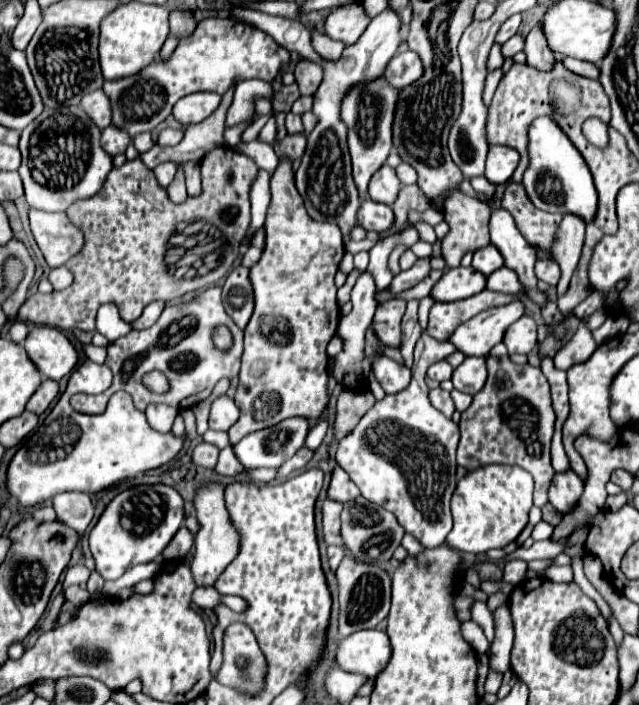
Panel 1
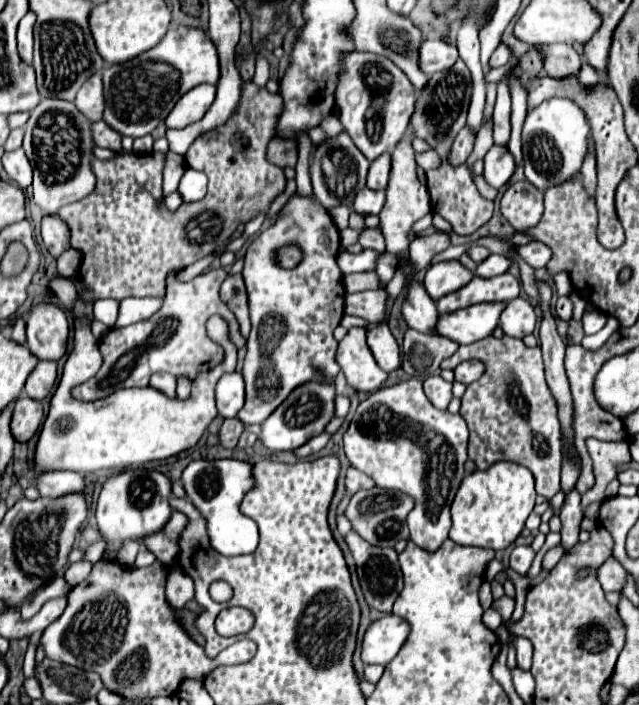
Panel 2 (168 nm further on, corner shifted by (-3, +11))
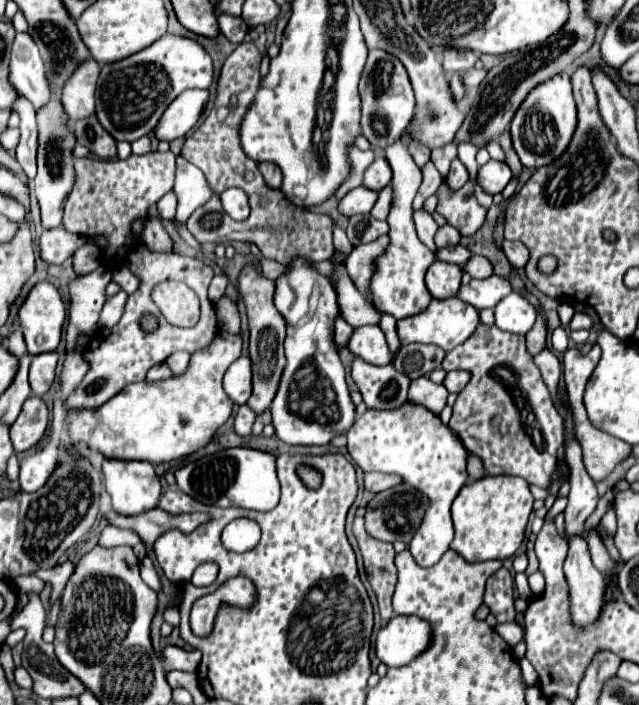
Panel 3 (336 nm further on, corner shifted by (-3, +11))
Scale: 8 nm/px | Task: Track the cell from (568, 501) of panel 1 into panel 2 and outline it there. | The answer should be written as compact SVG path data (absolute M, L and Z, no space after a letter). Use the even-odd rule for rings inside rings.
M572 488L566 494L562 512L560 512L560 520L562 520L562 546L566 550L570 550L570 546L574 546L578 542L578 532L580 532L580 522L582 522L582 508L580 508L580 492L576 492L576 488Z

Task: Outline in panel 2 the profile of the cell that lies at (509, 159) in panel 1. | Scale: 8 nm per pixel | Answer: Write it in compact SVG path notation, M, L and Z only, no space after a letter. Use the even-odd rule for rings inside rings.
M492 146L484 156L484 178L490 186L502 188L514 174L514 156L506 146Z

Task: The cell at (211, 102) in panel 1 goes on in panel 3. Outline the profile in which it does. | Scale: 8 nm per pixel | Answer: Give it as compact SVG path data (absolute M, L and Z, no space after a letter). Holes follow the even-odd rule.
M188 90L182 92L162 114L154 128L158 140L172 142L186 136L198 122L204 106L208 102L208 90Z

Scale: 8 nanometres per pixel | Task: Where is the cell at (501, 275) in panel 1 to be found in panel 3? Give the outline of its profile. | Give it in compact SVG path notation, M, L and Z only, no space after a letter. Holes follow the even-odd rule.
M472 256L464 266L464 272L468 272L472 278L488 278L492 274L492 264L484 256Z

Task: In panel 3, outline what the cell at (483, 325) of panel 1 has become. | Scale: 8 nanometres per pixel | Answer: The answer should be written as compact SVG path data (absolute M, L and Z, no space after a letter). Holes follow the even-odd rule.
M454 296L454 298L446 298L446 300L432 298L432 302L428 304L428 308L424 312L398 320L396 330L398 330L398 338L400 338L402 346L418 342L418 344L434 344L434 346L442 348L444 352L450 352L452 348L456 348L458 344L468 340L474 334L478 324L480 324L478 310Z

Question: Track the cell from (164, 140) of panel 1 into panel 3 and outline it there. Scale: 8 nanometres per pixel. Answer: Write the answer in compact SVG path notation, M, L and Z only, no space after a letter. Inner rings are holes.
M222 14L222 16L218 16L218 24L220 24L220 32L234 44L240 44L244 40L244 36L248 34L248 26L244 24L242 18Z

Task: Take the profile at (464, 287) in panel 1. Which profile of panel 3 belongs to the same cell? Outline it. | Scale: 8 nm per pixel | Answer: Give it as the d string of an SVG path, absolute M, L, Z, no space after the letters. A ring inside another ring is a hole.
M434 262L426 272L426 286L434 298L452 298L460 290L462 268L458 264Z

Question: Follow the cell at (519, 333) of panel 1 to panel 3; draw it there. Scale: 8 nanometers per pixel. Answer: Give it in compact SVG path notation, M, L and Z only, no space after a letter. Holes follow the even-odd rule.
M512 292L496 304L494 316L500 330L526 334L536 320L536 310L518 292Z

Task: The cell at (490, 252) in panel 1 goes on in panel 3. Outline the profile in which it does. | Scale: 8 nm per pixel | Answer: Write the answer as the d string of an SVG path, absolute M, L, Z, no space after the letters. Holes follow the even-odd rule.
M460 244L448 246L448 248L438 248L438 250L436 250L436 258L438 258L438 260L442 260L442 262L452 262L452 264L458 264L458 266L462 266L470 256L472 256L470 250L464 248L464 246L460 246Z

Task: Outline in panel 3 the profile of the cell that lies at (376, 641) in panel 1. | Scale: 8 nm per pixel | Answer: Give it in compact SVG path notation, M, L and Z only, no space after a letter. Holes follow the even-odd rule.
M394 616L376 638L376 656L386 666L406 666L432 642L432 628L418 616Z

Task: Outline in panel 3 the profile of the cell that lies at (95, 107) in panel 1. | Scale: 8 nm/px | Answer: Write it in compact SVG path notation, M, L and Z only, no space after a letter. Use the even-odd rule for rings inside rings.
M92 58L82 60L76 72L62 88L62 106L70 120L82 120L94 114L94 90L100 74L100 64Z

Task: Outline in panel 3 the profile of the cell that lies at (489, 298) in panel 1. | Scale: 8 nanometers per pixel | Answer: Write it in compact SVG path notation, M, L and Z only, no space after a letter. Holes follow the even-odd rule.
M488 276L484 280L470 280L468 286L462 286L458 290L458 298L482 310L482 308L494 308L510 292L512 292L512 286L506 278Z

